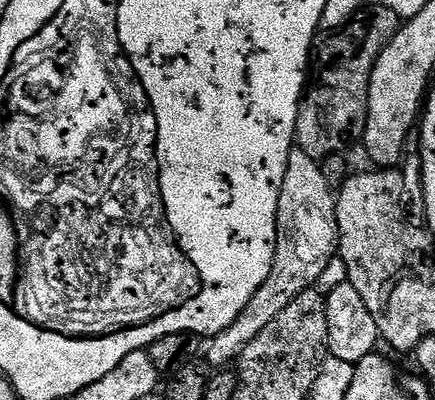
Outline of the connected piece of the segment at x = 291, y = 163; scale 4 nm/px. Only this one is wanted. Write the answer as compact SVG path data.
M299 146L293 147L286 162L286 178L278 198L276 215L276 253L270 266L270 274L260 289L246 302L246 310L226 330L211 337L206 344L208 360L213 369L220 370L239 360L242 350L298 298L298 294L309 291L318 282L322 270L338 254L340 235L336 221L336 192L326 182L320 165Z

